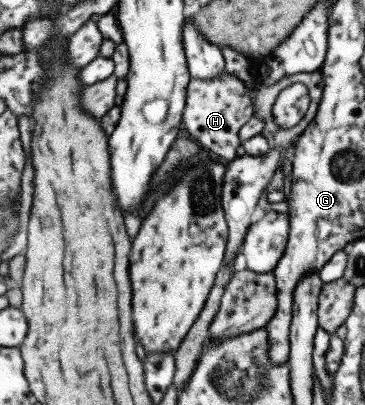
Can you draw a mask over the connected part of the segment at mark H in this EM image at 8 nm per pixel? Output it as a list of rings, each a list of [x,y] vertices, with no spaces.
[[[225,71],[213,79],[191,79],[186,96],[182,122],[187,133],[204,147],[206,153],[216,153],[225,159],[232,160],[236,156],[237,147],[242,145],[239,130],[255,112],[245,83]]]

